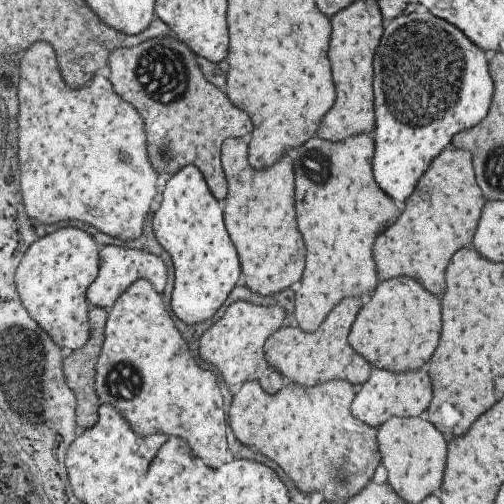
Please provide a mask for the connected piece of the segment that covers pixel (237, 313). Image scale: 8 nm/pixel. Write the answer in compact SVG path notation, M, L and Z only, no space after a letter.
M233 302L225 308L223 316L213 322L199 337L199 358L211 364L221 378L225 380L225 386L231 394L237 394L241 384L245 380L259 382L261 388L265 388L269 394L277 392L283 386L283 378L275 368L271 368L265 362L262 346L265 340L277 332L284 324L284 310L281 306L255 306L249 302Z

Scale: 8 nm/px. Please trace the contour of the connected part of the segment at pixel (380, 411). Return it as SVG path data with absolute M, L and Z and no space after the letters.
M373 368L369 372L369 378L359 386L357 394L353 395L350 413L363 424L375 428L377 424L381 426L387 418L417 417L417 414L421 414L427 408L429 400L431 400L431 386L429 386L429 376L423 370L395 374Z

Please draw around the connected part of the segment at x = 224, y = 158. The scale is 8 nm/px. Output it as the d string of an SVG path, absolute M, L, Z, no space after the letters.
M227 138L223 140L220 148L220 164L227 178L227 196L221 204L225 216L225 230L237 250L241 272L243 272L243 282L247 288L251 288L253 294L259 296L269 296L273 292L279 292L299 280L301 270L303 270L303 240L297 232L295 224L295 212L293 212L293 164L291 158L281 156L271 168L265 170L253 170L247 162L245 154L245 144L239 138Z

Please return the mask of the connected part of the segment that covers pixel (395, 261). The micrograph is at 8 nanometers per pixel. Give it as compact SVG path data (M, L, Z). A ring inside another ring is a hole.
M441 150L441 154L437 158L431 160L429 168L421 174L417 188L411 192L411 196L405 200L405 208L401 212L401 216L387 226L373 242L373 260L377 266L377 280L387 280L387 278L395 278L395 276L411 276L413 280L417 280L425 290L433 292L433 294L443 294L443 272L445 266L451 258L451 254L457 248L463 248L469 244L469 240L473 238L473 230L477 224L477 216L479 210L483 208L483 195L479 192L477 182L473 180L473 170L471 170L471 154L465 150Z

